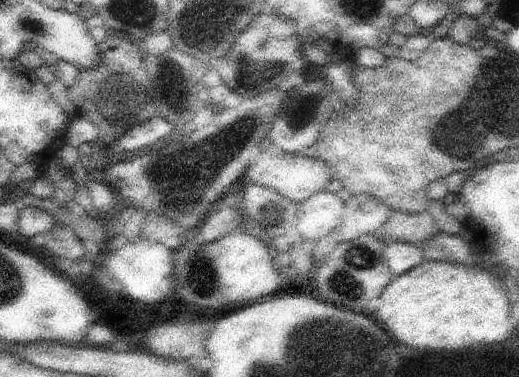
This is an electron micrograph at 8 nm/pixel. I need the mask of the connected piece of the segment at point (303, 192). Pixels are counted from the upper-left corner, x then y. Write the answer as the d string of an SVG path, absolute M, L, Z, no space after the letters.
M261 151L245 171L245 183L257 183L267 189L273 189L277 191L277 195L281 195L291 203L305 203L309 197L323 193L331 181L333 181L333 175L325 161L317 157L287 155L281 151L265 151L265 153Z

